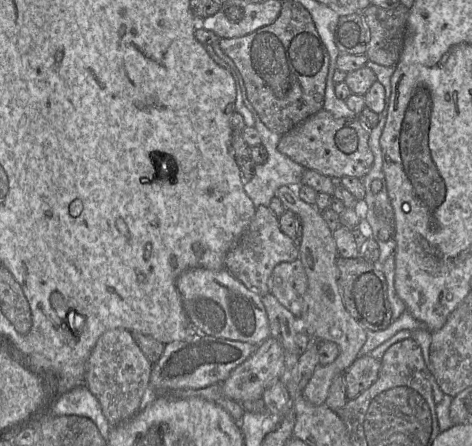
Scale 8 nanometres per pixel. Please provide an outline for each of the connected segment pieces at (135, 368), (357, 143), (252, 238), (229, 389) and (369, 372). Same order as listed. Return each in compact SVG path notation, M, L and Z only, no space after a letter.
M108 330L97 340L86 363L85 385L98 399L111 427L133 419L139 412L150 384L152 368L153 364L134 341L130 331Z
M321 109L282 135L277 149L306 169L315 170L330 178L353 176L362 179L374 161L369 147L369 133L356 117L335 117Z
M267 206L256 207L249 226L228 251L225 268L249 290L264 296L269 293L269 278L276 265L292 262L299 258L299 248L293 240L280 229L279 218Z
M270 336L221 384L223 394L238 403L255 401L262 398L271 384L280 380L283 370L283 348Z
M369 355L358 357L343 373L347 399L355 399L367 390L377 380L380 368L380 360Z

